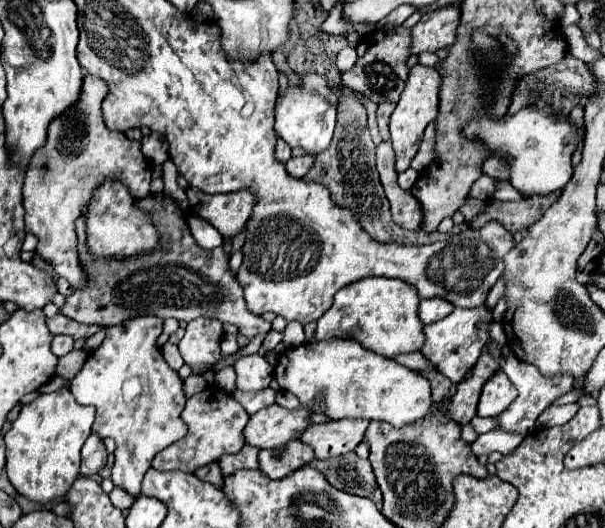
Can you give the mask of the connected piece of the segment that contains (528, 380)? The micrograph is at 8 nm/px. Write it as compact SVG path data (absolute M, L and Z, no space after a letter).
M510 356L504 362L502 370L510 378L510 382L518 388L518 398L504 412L500 412L500 416L496 418L496 422L498 422L500 430L504 430L504 432L516 432L516 434L522 434L522 436L528 436L530 432L534 432L534 422L542 414L542 410L546 406L550 406L556 398L560 398L566 392L570 392L572 384L574 384L574 378L570 374L560 374L560 376L554 376L554 378L546 378L546 376L540 374L538 368L534 368L532 364L520 362L514 356Z

